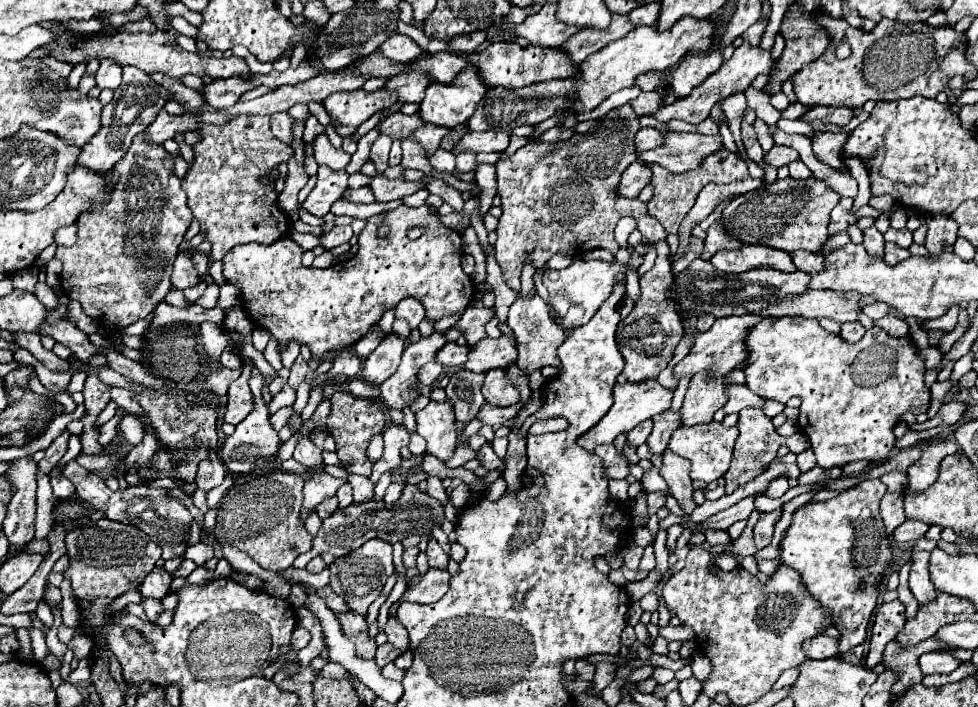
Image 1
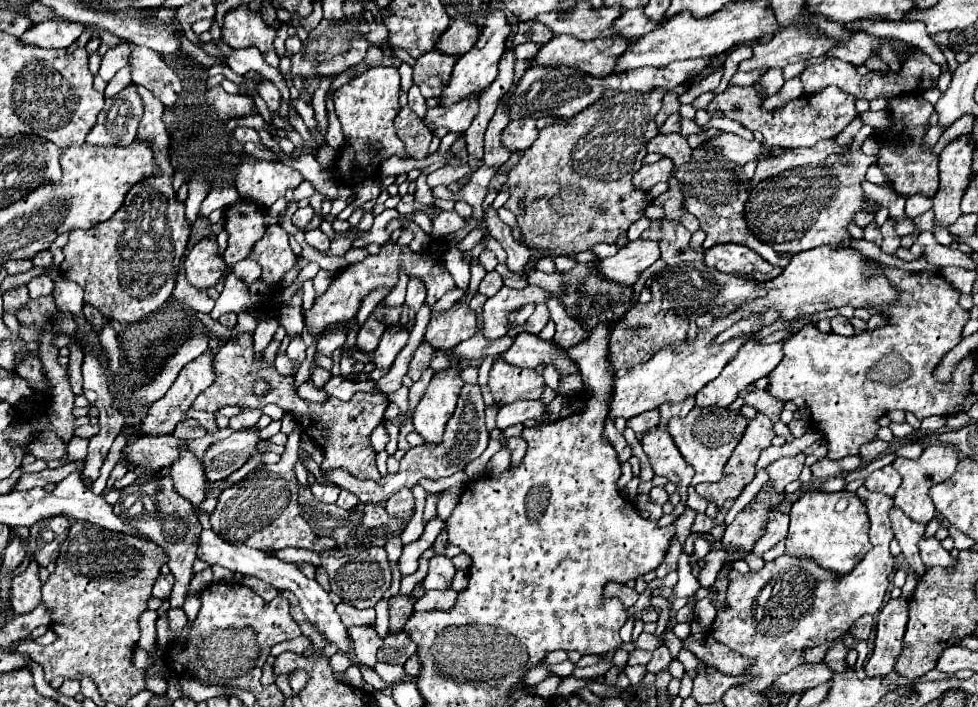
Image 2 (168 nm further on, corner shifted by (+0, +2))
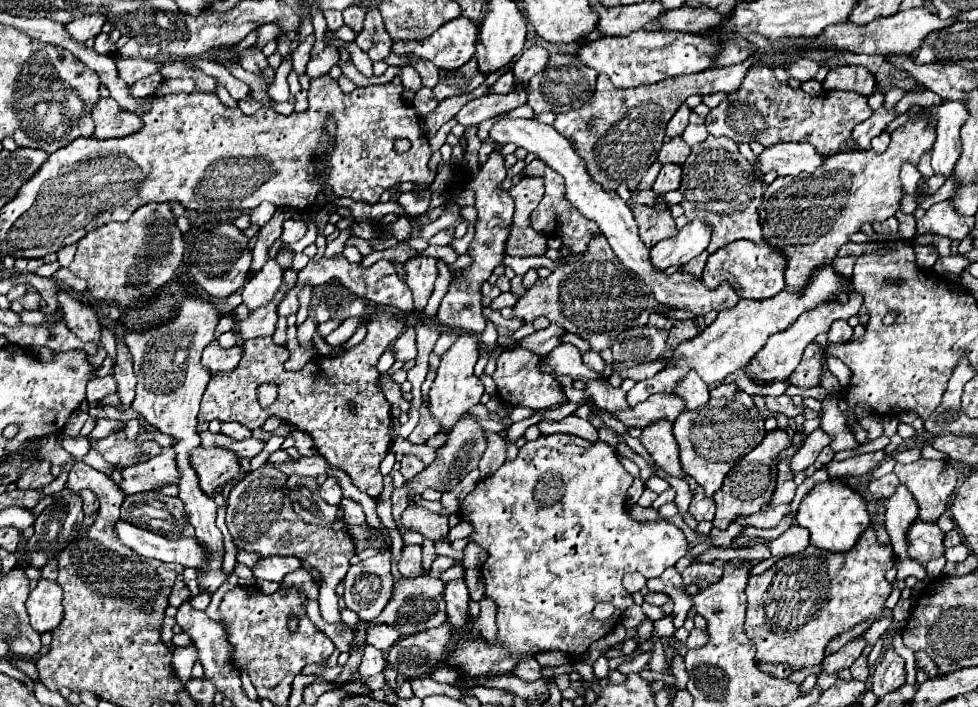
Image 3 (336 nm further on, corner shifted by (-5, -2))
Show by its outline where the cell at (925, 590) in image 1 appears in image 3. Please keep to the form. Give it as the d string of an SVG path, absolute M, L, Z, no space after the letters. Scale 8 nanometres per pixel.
M898 485L894 495L884 501L884 509L886 509L884 525L892 537L892 549L896 551L898 559L908 559L904 537L906 537L910 523L918 517L916 501L912 499L912 493L906 487Z

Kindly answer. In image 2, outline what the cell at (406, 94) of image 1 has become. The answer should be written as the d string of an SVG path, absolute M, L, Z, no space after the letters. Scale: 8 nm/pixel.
M427 51L415 59L413 83L419 85L423 97L439 97L441 89L447 85L457 57L443 55L439 51Z

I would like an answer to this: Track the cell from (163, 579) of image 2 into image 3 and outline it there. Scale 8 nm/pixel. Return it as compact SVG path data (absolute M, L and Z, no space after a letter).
M184 581L176 583L176 585L172 587L170 605L174 605L174 607L180 607L180 605L182 605L182 603L186 603L188 599L190 599L190 589L188 589L188 585L186 585Z

